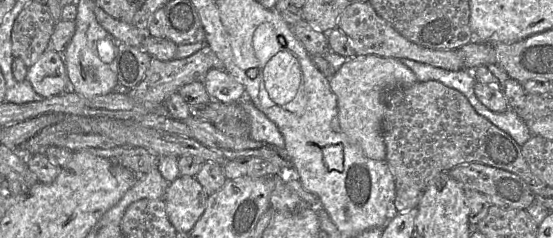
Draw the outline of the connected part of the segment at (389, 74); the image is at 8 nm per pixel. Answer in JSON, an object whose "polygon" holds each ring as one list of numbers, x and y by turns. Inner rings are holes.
{"polygon":[[377,55,348,58,329,79,338,107,337,115,331,123,332,129,343,133,351,143,361,149,366,157,379,161,385,160,386,148,381,126,386,93,398,87,410,86,417,81,416,75,396,58]]}

